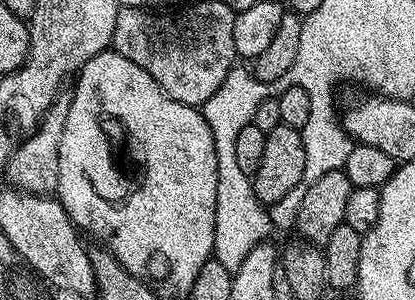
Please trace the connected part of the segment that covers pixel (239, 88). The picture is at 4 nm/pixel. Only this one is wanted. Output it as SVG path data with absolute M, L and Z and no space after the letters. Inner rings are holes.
M241 65L235 66L228 73L224 85L208 97L200 110L208 121L208 129L212 131L212 141L216 151L216 225L214 226L214 254L224 269L231 273L237 269L252 253L257 243L267 242L270 236L270 219L266 216L267 208L258 202L254 192L251 176L241 171L236 162L236 136L244 125L254 121L256 105L259 99L268 95L267 84L256 79L249 70Z

